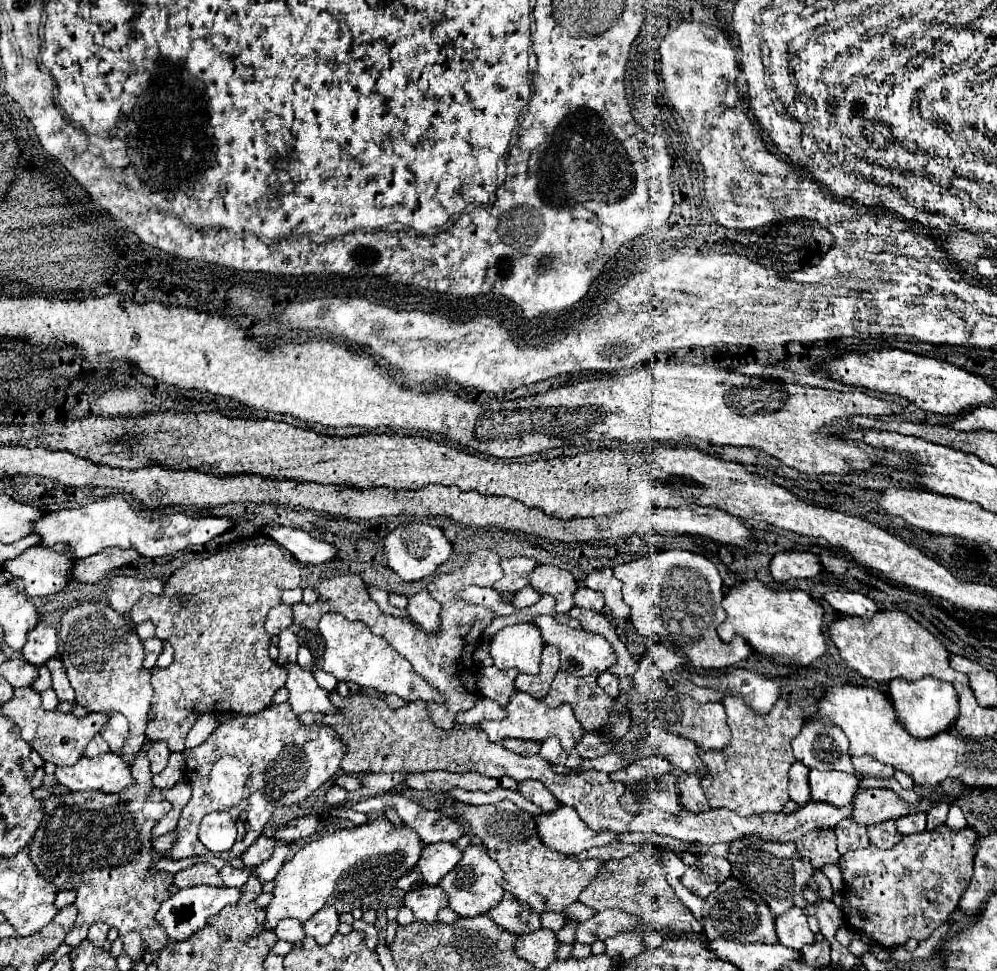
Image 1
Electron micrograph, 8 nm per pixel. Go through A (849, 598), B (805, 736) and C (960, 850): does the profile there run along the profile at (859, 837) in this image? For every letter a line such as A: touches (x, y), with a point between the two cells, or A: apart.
A: apart
B: apart
C: touches (855, 849)

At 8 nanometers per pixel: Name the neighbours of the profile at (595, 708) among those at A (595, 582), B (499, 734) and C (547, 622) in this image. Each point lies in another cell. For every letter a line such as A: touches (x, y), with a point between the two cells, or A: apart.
A: apart
B: touches (570, 710)
C: touches (578, 676)

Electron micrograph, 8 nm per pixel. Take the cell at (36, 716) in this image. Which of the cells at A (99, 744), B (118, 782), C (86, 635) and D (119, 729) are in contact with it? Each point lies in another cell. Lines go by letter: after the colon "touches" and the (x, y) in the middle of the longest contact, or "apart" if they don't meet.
A: touches (87, 743)
B: touches (70, 765)
C: touches (99, 711)
D: touches (103, 722)

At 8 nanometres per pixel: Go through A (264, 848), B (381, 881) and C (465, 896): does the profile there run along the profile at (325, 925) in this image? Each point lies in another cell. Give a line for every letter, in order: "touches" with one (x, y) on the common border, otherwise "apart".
A: apart
B: touches (322, 909)
C: apart

